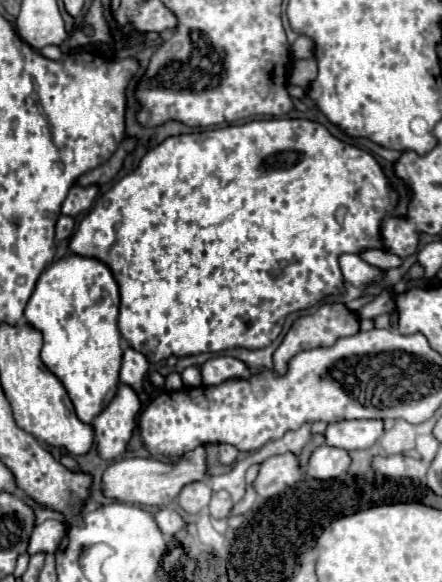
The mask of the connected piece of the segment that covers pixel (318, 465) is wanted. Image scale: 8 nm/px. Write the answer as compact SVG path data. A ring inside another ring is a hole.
M322 445L318 447L306 465L306 475L312 479L334 479L340 477L350 467L350 455L344 449Z

